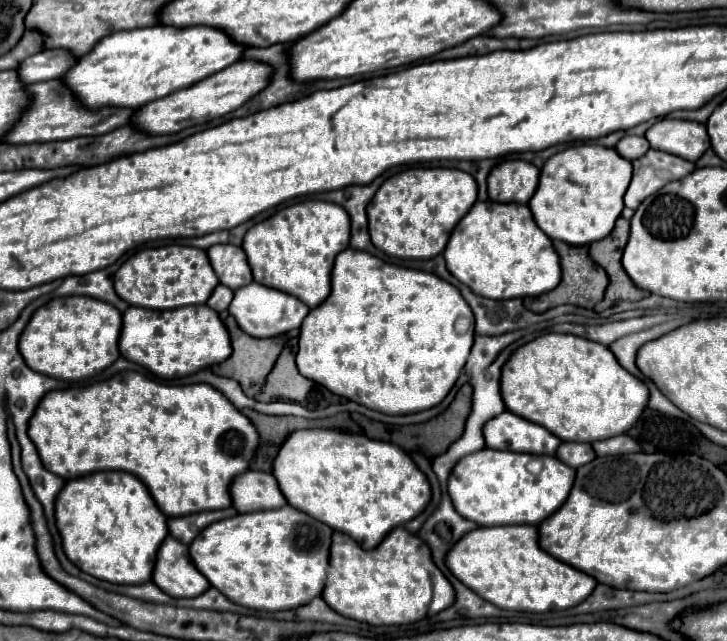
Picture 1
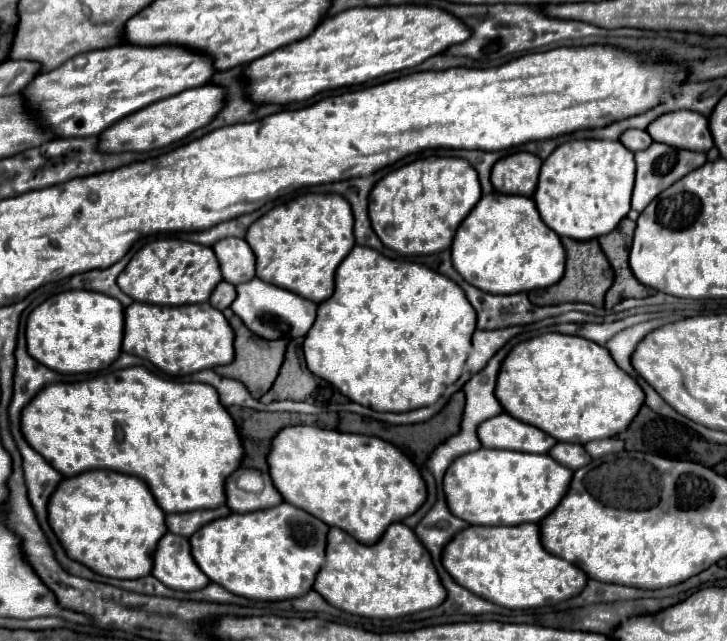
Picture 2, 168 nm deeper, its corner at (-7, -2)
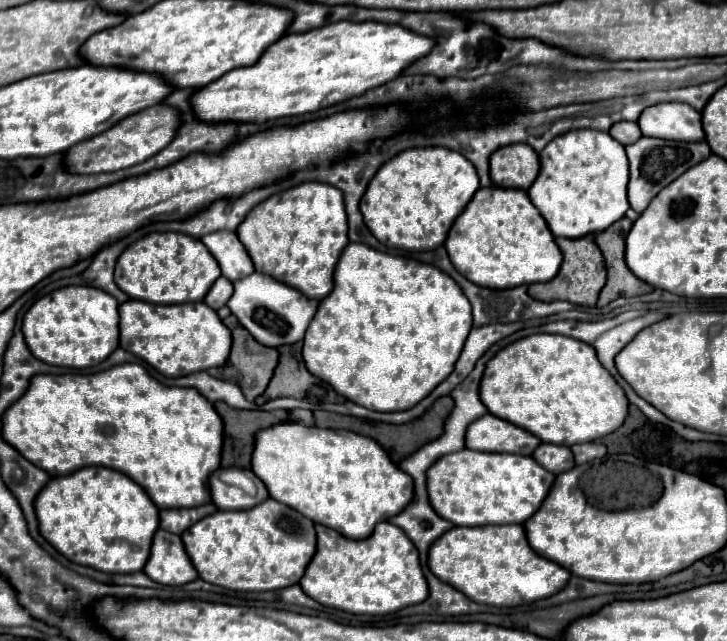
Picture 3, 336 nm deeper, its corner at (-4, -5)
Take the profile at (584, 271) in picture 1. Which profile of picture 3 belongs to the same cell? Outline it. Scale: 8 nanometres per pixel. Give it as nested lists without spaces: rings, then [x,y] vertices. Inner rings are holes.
[[[593,234],[583,236],[583,238],[555,238],[557,246],[563,252],[563,264],[559,274],[545,282],[545,284],[531,284],[529,286],[529,294],[535,300],[543,300],[543,302],[553,302],[553,300],[567,300],[571,304],[577,306],[595,306],[601,288],[605,286],[605,264],[603,264],[603,254],[599,252]]]

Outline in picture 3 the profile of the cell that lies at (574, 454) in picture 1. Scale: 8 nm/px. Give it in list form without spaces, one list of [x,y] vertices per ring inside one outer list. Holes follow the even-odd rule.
[[[541,444],[533,458],[553,474],[563,474],[563,470],[571,470],[575,466],[573,454],[569,446],[555,446],[555,444]]]

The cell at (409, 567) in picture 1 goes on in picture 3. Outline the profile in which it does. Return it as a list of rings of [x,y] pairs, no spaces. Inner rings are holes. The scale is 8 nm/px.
[[[379,522],[375,532],[365,540],[351,540],[327,526],[315,526],[317,552],[305,570],[299,586],[307,596],[323,606],[339,608],[351,614],[393,614],[407,606],[421,604],[429,596],[429,586],[421,570],[419,552],[411,546],[411,540],[391,526],[391,522]]]

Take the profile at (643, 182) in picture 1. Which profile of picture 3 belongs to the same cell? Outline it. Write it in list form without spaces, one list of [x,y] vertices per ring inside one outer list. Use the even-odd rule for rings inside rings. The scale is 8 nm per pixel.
[[[639,138],[635,144],[627,146],[627,158],[631,164],[631,178],[629,178],[629,204],[635,212],[643,212],[647,204],[673,180],[677,180],[683,172],[687,172],[691,166],[703,162],[711,148],[707,142],[673,142],[673,140],[661,140],[661,138]]]

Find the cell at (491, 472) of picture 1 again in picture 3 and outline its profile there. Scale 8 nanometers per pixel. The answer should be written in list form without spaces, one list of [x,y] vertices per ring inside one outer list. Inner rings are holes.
[[[469,448],[439,458],[427,472],[431,506],[455,526],[523,524],[539,510],[551,482],[555,482],[555,474],[539,466],[531,456],[475,452]]]

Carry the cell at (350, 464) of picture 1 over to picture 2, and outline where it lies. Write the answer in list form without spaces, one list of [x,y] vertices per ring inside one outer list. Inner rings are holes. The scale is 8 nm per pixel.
[[[292,425],[274,435],[266,461],[274,487],[280,491],[284,501],[302,507],[326,525],[340,527],[360,543],[376,543],[390,523],[416,513],[426,501],[426,483],[418,467],[398,447],[378,437],[338,433],[312,425]]]

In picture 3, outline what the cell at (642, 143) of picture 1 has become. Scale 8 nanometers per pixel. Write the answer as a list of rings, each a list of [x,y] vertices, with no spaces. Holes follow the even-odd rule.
[[[617,122],[617,124],[613,124],[613,128],[609,130],[609,134],[617,142],[621,142],[623,146],[629,146],[631,142],[635,142],[635,140],[639,140],[643,136],[641,130],[639,130],[639,126],[635,122]]]

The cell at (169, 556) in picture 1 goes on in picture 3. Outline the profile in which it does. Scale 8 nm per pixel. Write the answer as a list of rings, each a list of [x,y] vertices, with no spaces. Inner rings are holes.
[[[167,530],[155,532],[151,556],[143,572],[151,580],[165,586],[183,586],[199,578],[191,566],[191,560],[187,558],[187,552],[183,550],[181,538]]]

